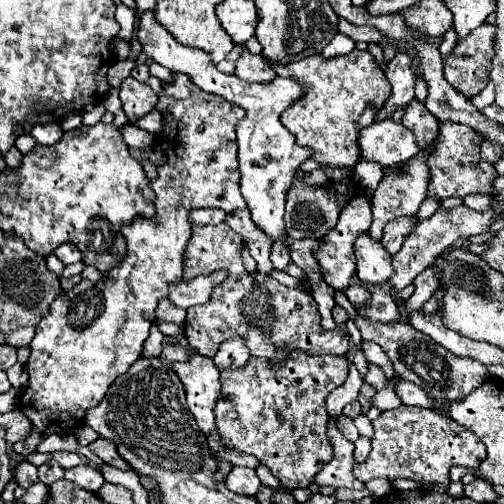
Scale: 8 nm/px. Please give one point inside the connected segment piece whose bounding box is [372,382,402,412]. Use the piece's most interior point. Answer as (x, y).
(386, 399)

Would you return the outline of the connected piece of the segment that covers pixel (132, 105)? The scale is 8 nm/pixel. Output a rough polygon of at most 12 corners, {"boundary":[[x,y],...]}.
{"boundary":[[134,78],[120,86],[130,124],[154,110],[156,92]]}

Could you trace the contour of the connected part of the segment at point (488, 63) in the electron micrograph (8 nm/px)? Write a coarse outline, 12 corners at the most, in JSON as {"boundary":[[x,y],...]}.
{"boundary":[[482,24],[444,60],[444,78],[466,98],[492,70],[494,24]]}

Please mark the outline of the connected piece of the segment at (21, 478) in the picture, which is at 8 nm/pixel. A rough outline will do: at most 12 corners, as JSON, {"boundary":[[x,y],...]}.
{"boundary":[[22,460],[16,466],[16,480],[22,488],[38,482],[38,470]]}

